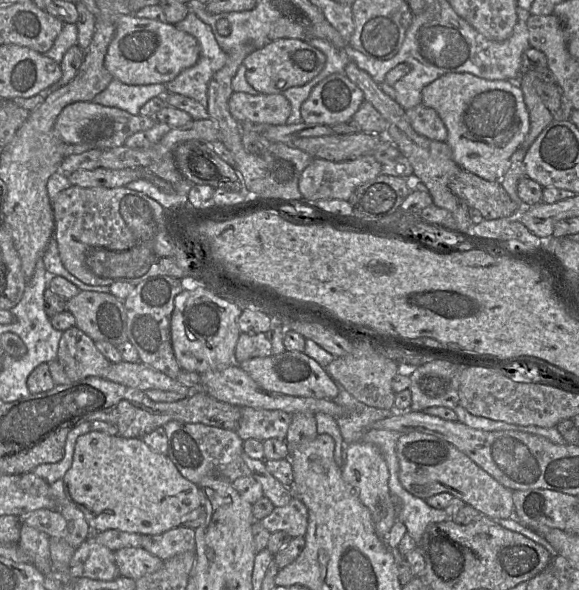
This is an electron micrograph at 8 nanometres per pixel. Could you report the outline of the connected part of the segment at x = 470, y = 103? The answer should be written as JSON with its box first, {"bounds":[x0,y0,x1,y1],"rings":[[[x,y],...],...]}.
{"bounds":[421,73,530,181],"rings":[[[448,73],[440,76],[430,84],[426,85],[421,93],[421,103],[429,108],[434,109],[447,129],[446,143],[452,151],[454,162],[462,169],[471,172],[488,181],[499,181],[505,175],[509,168],[510,160],[514,152],[522,145],[527,134],[530,131],[530,116],[524,100],[524,94],[518,82],[509,80],[486,80],[479,78],[471,73]]]}

